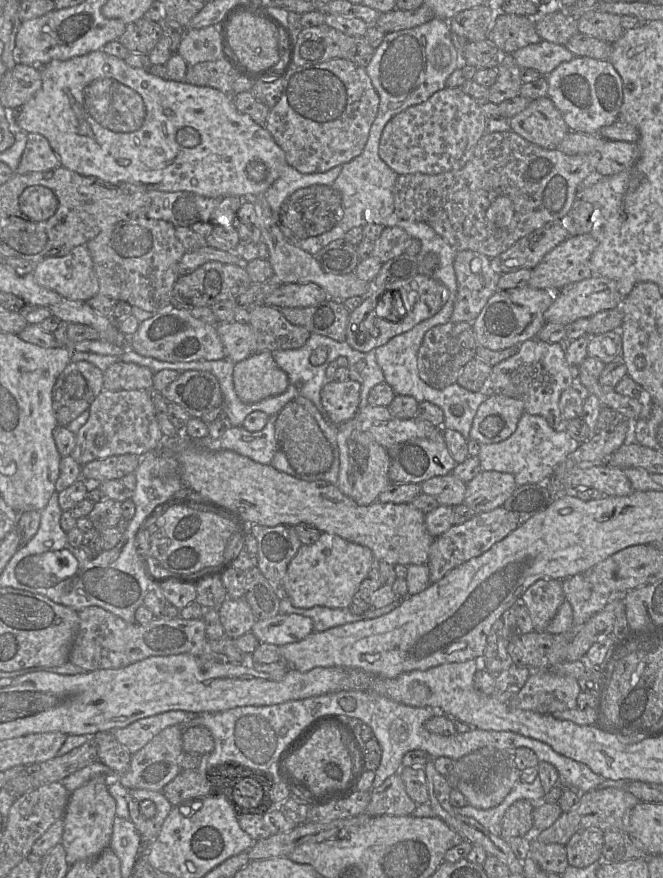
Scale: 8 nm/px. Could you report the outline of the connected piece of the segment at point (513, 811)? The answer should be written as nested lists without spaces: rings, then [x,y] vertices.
[[[518,800],[506,810],[501,820],[501,838],[531,837],[533,834],[533,803]]]

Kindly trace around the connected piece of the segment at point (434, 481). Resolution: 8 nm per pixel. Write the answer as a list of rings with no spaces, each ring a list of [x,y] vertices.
[[[452,473],[432,477],[420,484],[421,493],[434,497],[439,505],[457,506],[463,503],[467,484]]]

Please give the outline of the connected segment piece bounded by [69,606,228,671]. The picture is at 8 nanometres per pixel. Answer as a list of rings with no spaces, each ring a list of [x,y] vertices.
[[[89,606],[78,612],[79,628],[71,647],[69,661],[85,671],[118,669],[151,656],[191,654],[213,656],[226,663],[225,655],[215,654],[209,647],[205,623],[200,619],[154,617],[148,623],[128,623],[98,606]]]

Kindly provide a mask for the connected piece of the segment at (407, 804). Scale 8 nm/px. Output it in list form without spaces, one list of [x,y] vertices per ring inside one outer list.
[[[394,774],[382,785],[372,788],[371,800],[365,811],[371,817],[381,815],[412,815],[417,804],[408,796],[400,774]]]

